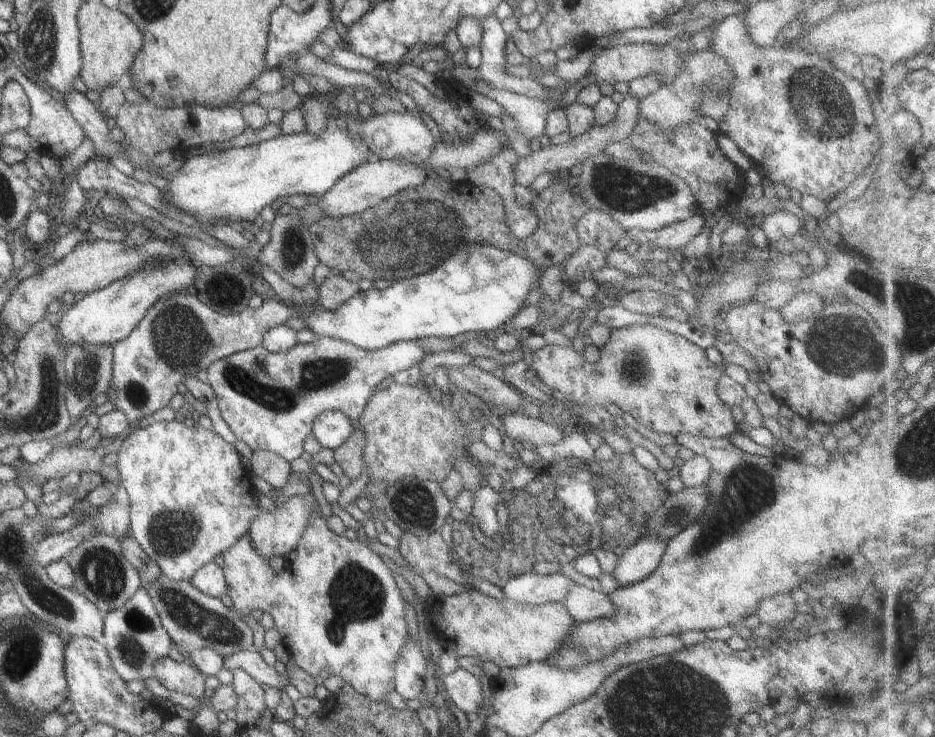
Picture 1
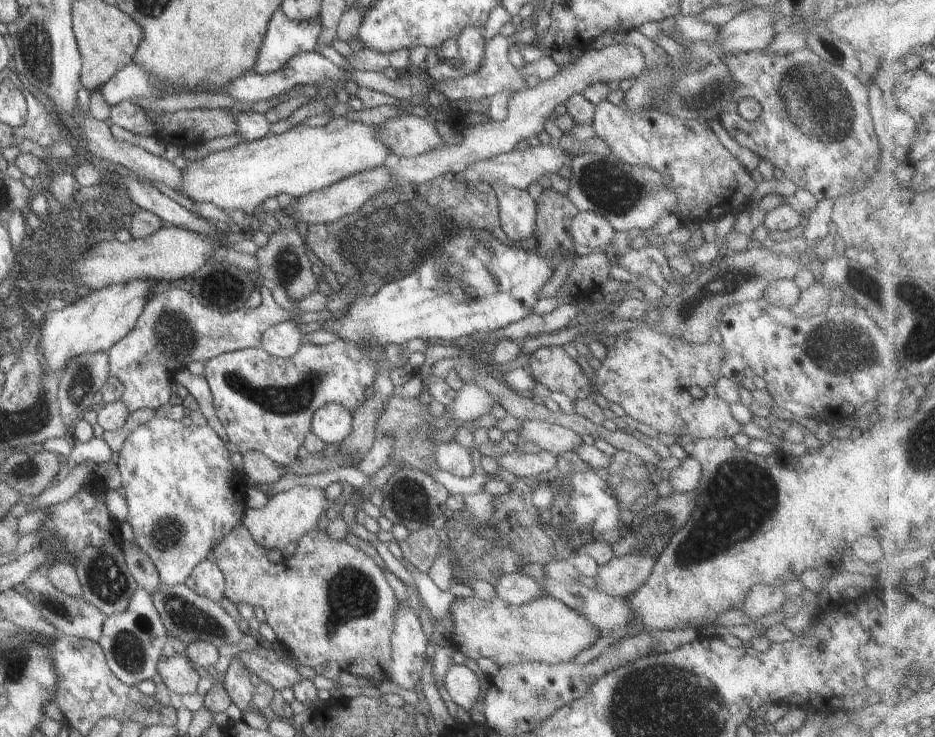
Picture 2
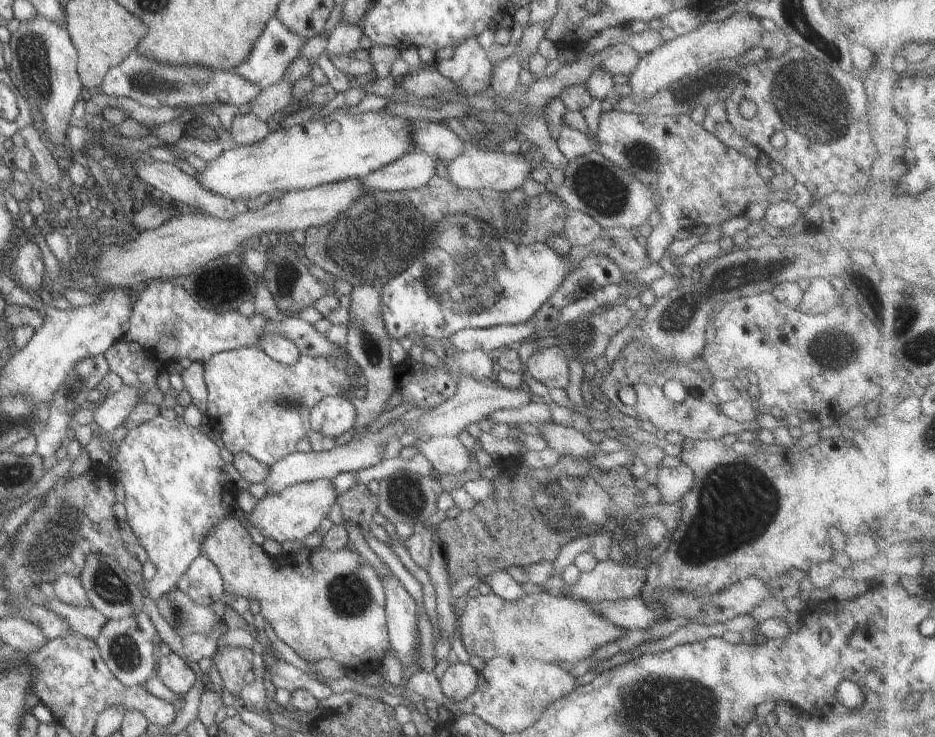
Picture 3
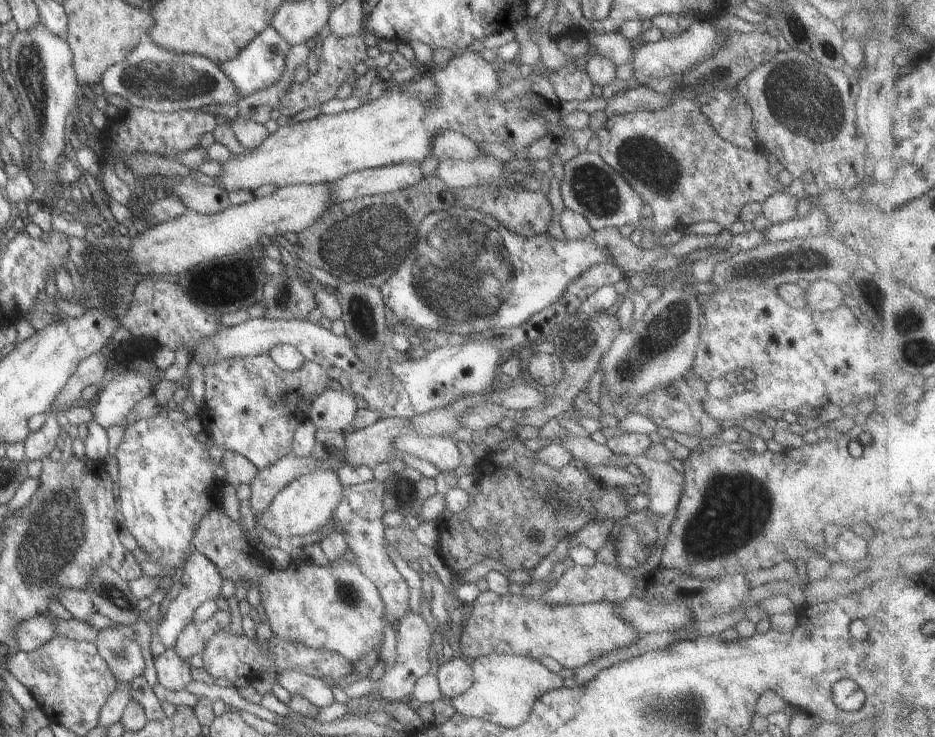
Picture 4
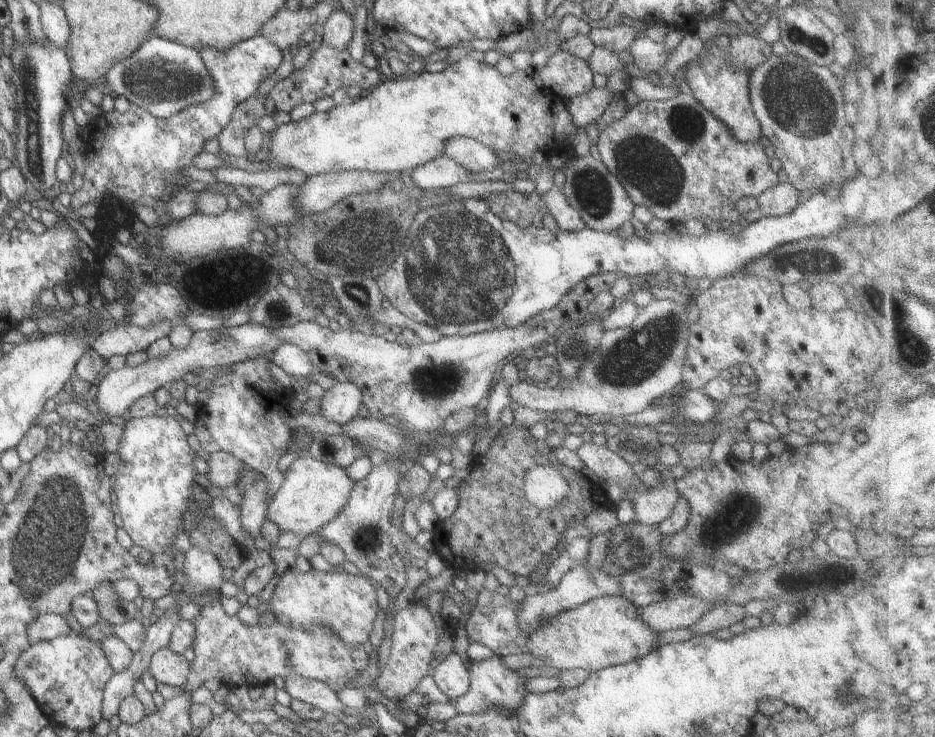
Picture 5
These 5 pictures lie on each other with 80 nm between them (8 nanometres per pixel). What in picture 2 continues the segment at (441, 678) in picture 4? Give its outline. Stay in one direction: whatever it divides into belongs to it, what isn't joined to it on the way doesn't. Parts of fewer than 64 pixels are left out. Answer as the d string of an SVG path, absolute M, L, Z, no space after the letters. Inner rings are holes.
M451 665L443 676L442 684L449 698L469 712L479 694L479 680L471 669L465 665Z

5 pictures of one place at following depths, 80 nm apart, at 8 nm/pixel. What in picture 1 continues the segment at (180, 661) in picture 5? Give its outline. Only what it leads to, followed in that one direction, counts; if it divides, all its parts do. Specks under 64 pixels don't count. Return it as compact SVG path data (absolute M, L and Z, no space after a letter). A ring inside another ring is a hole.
M165 656L152 662L152 677L173 692L181 692L199 700L205 686L206 676L199 672L188 660L173 661Z

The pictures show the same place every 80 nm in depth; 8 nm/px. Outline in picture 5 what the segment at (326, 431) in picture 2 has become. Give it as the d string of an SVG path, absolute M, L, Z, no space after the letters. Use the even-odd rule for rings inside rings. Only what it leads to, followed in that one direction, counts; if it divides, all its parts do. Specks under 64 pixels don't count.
M349 381L337 382L319 399L319 412L316 414L342 425L357 416L357 408L361 403L361 393L356 385Z

